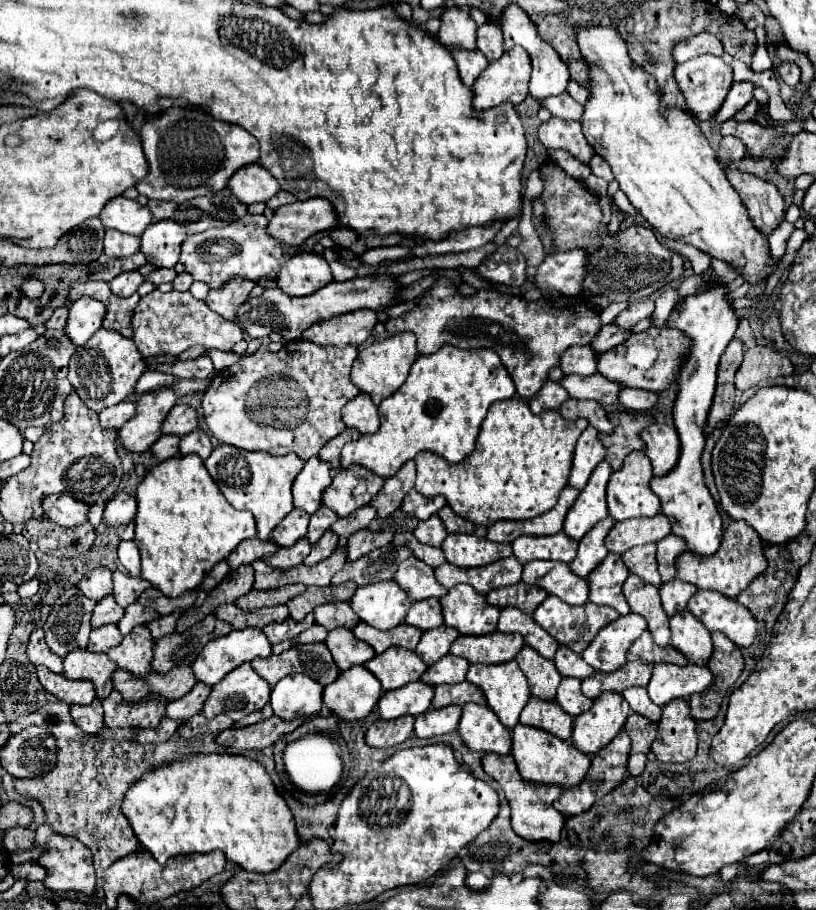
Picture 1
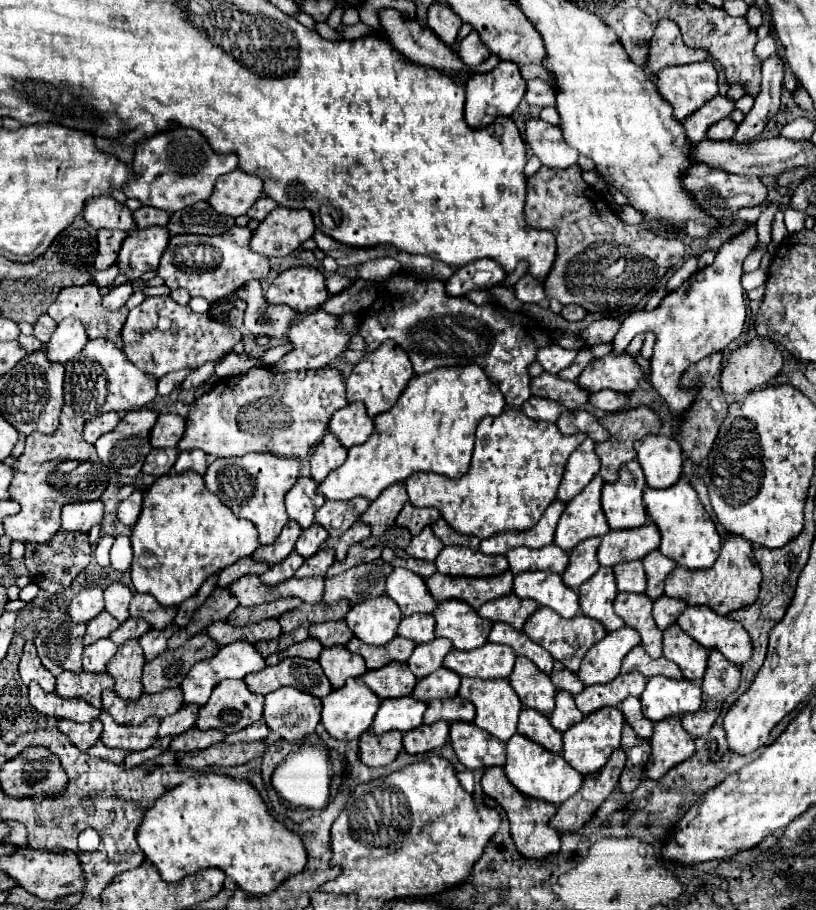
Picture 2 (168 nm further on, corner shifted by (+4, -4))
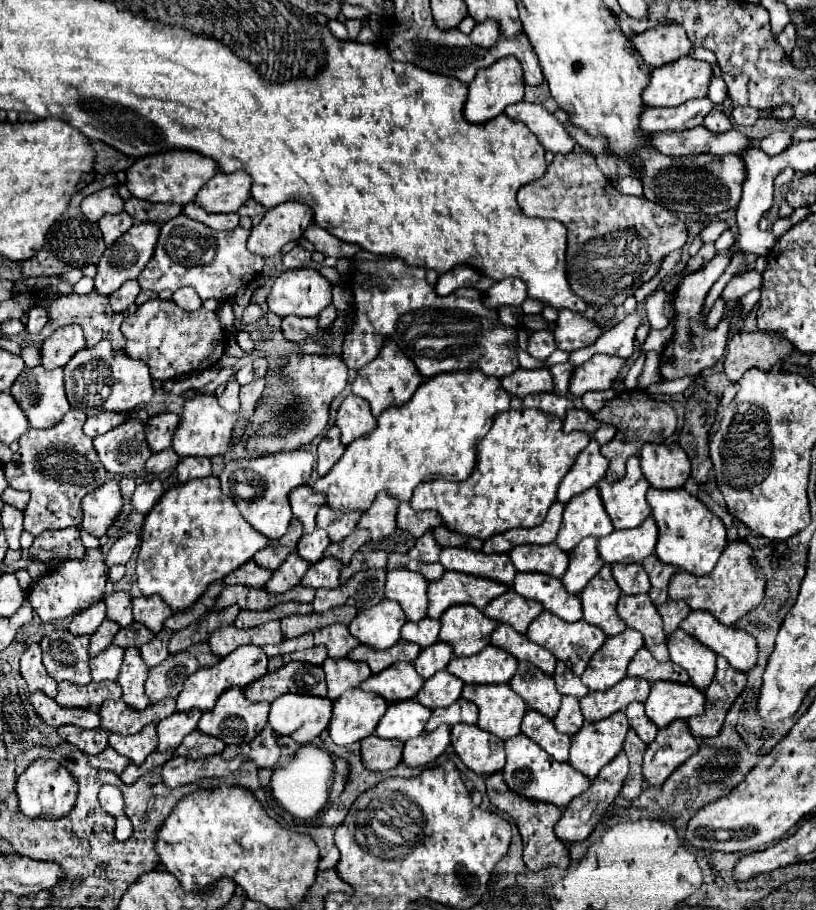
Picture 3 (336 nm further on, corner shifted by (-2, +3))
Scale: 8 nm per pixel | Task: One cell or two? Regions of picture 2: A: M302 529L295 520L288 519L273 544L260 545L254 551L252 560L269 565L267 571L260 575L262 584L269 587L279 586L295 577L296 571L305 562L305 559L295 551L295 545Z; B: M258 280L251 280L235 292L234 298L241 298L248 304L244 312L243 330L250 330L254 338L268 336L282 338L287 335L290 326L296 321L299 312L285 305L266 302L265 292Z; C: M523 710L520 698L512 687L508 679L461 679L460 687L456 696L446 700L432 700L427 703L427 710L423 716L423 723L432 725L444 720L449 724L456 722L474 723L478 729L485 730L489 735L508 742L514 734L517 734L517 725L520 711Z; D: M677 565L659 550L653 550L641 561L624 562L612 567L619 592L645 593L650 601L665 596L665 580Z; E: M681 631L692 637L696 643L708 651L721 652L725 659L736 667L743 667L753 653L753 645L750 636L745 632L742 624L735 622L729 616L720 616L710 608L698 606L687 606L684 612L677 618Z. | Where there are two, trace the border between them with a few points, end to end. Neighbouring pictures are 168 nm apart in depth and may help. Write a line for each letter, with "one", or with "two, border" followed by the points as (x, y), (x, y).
A: two, border (294, 551), (281, 560), (269, 567)
B: one
C: two, border (457, 695), (467, 699), (475, 708), (473, 722)
D: two, border (641, 561), (646, 578), (645, 592)
E: one

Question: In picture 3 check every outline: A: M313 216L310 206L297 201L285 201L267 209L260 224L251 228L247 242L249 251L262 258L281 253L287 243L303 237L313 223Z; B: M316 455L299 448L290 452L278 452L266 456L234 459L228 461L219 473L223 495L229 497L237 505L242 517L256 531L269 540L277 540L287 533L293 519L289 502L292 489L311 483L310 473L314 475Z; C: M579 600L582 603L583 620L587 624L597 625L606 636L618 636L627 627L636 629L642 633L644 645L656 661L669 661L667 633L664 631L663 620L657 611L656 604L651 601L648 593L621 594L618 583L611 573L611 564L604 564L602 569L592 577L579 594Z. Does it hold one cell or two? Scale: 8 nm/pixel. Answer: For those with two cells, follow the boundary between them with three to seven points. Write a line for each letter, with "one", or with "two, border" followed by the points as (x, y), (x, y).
A: one
B: one
C: two, border (621, 594), (616, 604), (616, 611), (627, 626)

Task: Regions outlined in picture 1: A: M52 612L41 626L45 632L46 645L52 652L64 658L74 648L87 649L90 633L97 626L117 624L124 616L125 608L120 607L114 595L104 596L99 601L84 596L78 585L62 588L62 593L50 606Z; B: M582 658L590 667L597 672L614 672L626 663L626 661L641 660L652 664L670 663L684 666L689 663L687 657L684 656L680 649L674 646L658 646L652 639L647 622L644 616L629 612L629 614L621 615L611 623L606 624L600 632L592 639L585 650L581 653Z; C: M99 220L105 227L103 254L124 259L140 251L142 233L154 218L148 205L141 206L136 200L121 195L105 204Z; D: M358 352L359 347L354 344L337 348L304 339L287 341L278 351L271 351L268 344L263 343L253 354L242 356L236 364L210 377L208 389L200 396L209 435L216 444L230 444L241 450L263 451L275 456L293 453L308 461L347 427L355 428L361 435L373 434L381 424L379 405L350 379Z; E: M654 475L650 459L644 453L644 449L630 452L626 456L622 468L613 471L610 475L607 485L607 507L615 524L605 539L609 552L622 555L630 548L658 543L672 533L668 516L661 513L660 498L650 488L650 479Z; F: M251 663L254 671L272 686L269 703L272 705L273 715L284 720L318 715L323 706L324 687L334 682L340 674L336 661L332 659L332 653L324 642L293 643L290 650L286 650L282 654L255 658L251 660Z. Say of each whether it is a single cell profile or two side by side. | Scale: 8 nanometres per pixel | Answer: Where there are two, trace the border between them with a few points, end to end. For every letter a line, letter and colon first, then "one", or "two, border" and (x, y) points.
A: two, border (97, 601), (90, 618), (90, 623), (93, 627)
B: two, border (647, 629), (627, 649), (627, 660)
C: two, border (105, 229), (111, 227), (140, 237)
D: two, border (361, 391), (341, 408), (340, 416), (346, 427)
E: two, border (660, 513), (637, 517), (615, 521)
F: two, border (272, 686), (284, 675), (300, 672), (311, 676), (323, 687)

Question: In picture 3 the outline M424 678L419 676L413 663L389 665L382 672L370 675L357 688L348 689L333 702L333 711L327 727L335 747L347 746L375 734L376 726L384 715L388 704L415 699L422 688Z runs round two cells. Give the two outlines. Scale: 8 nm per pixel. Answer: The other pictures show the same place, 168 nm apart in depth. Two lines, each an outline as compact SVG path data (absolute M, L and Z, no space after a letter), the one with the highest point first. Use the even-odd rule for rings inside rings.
M402 661L370 675L359 687L378 693L390 704L415 699L423 683L424 678L419 676L413 663Z
M360 687L345 691L334 700L327 727L335 747L351 745L375 734L388 704L378 693Z

